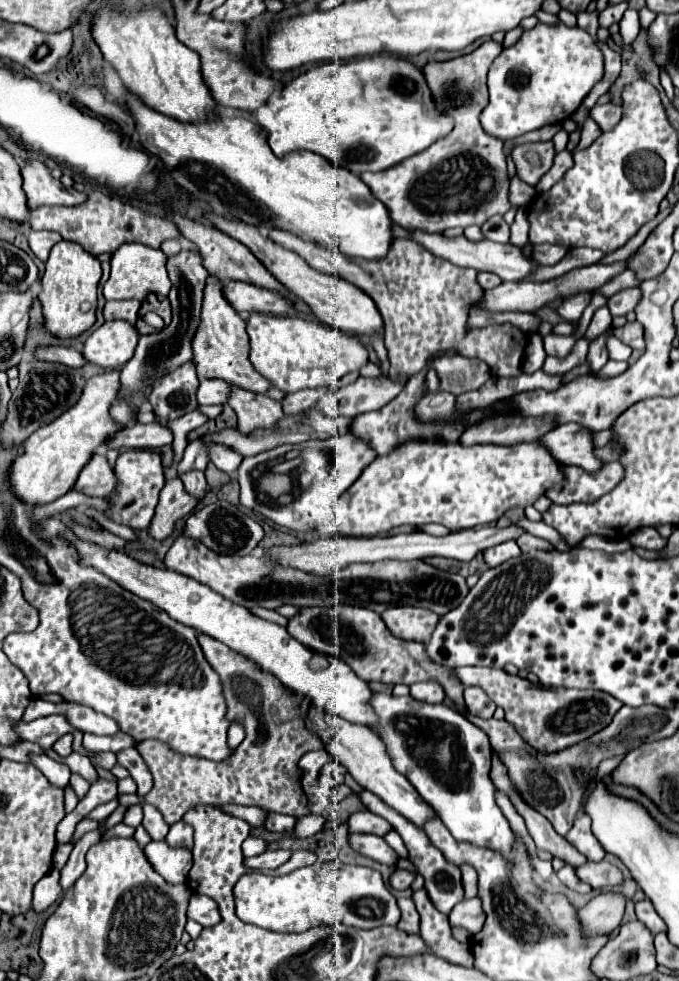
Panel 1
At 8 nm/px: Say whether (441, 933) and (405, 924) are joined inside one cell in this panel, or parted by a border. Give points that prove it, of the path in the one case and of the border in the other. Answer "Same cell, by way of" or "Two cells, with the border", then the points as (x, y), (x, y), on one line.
Two cells, with the border (410, 895), (412, 900), (415, 902), (417, 911), (420, 914), (419, 933)

